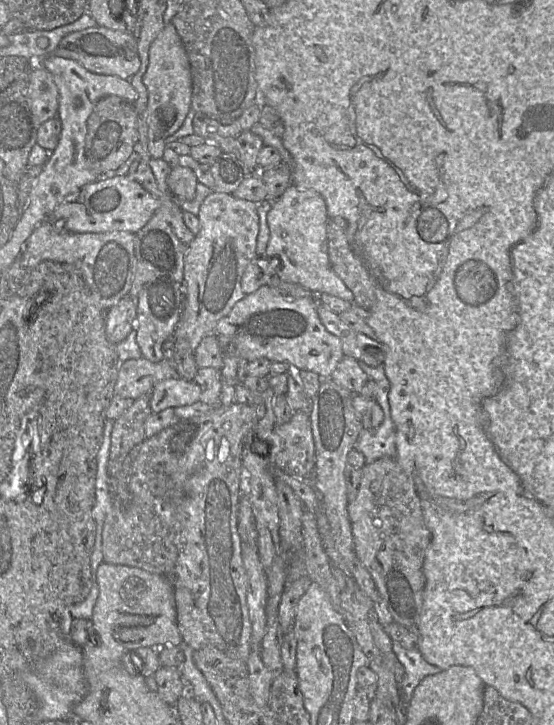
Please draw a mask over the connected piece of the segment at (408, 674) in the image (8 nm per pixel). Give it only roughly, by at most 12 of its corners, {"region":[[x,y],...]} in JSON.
{"region":[[417,647],[392,648],[405,669],[399,684],[407,708],[419,683],[442,670],[429,664]]}

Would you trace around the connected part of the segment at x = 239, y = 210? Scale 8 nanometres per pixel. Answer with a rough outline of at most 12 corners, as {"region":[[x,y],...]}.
{"region":[[213,191],[184,258],[193,351],[246,296],[258,204]]}

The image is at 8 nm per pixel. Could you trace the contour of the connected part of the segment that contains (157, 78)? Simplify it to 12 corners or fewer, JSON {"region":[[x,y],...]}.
{"region":[[171,23],[151,44],[148,151],[166,139],[191,109],[190,62]]}

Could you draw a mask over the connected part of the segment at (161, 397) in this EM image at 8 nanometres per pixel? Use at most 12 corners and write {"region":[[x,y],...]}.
{"region":[[179,376],[157,382],[152,413],[200,401],[201,387]]}

